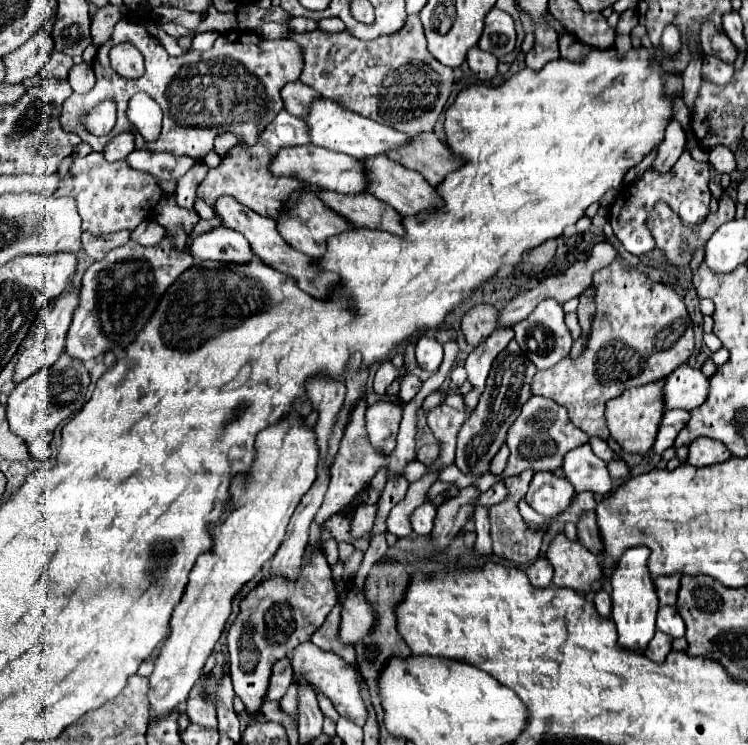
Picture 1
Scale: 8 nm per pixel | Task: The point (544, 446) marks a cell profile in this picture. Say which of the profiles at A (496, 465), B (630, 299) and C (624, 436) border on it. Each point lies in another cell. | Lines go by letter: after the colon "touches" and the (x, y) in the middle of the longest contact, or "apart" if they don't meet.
A: touches (507, 458)
B: touches (566, 412)
C: apart

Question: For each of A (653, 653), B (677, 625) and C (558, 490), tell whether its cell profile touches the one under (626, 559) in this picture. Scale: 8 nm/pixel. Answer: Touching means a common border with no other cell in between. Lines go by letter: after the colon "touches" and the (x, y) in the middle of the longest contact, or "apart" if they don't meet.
A: touches (649, 641)
B: touches (655, 618)
C: apart

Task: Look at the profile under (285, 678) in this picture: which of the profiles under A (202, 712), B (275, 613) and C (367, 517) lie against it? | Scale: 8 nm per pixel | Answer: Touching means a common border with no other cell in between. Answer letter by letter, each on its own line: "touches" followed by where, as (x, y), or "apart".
A: apart
B: touches (271, 674)
C: apart

